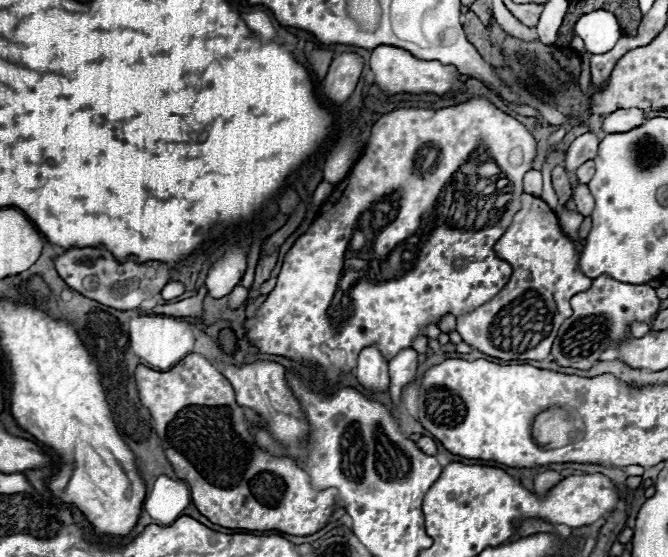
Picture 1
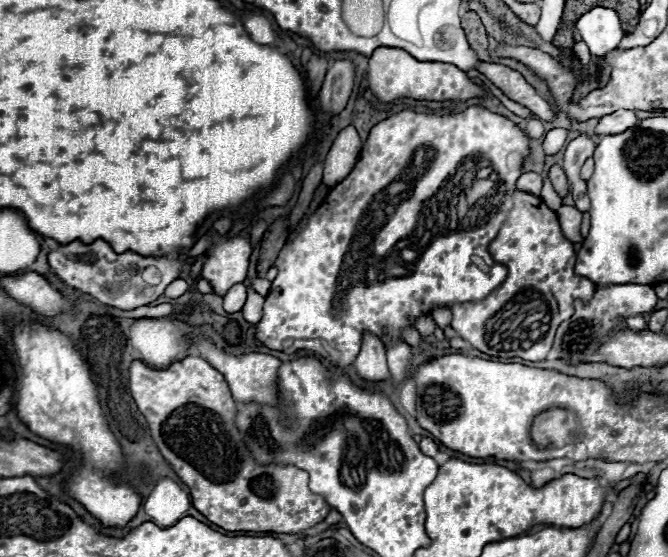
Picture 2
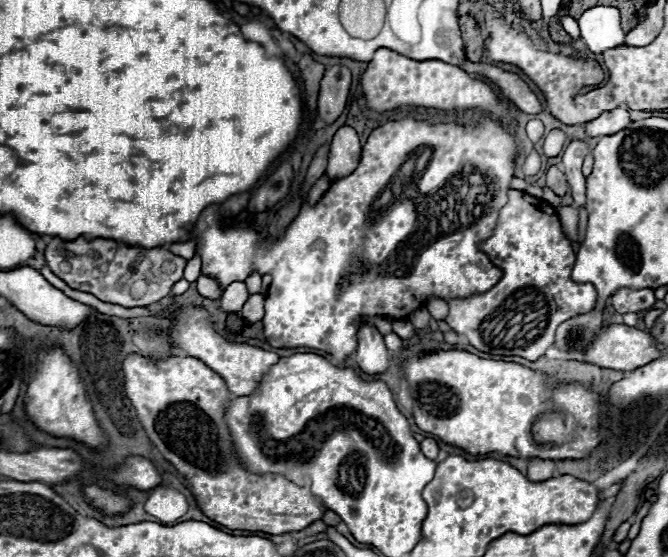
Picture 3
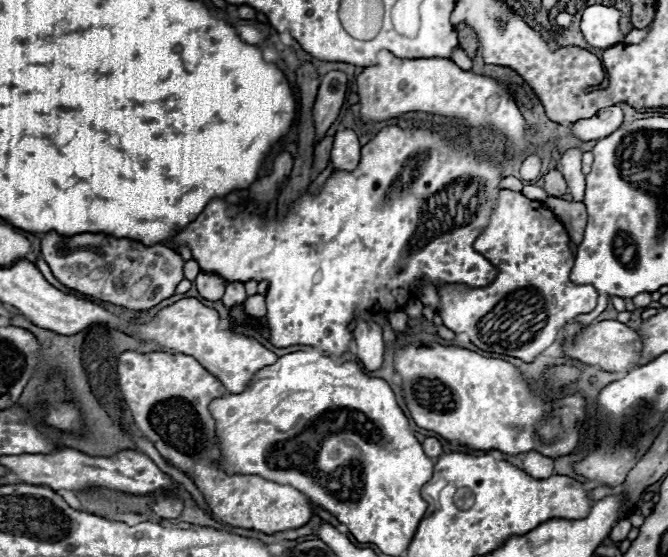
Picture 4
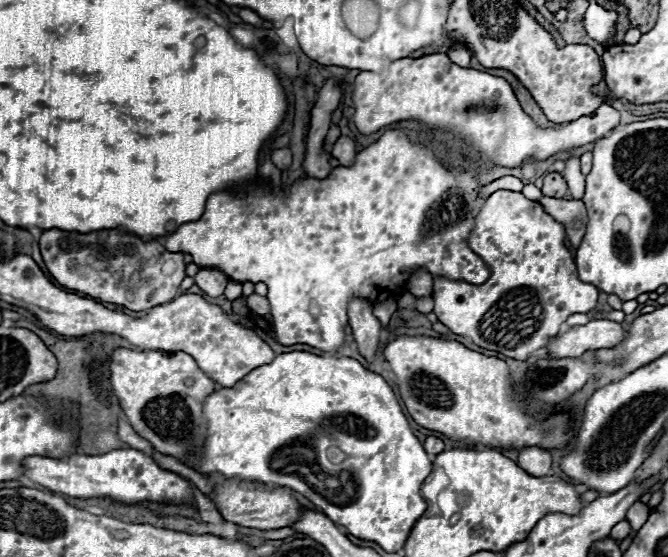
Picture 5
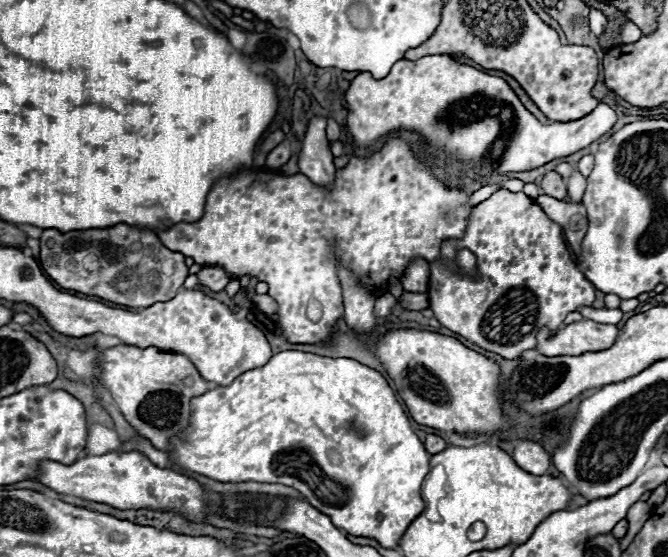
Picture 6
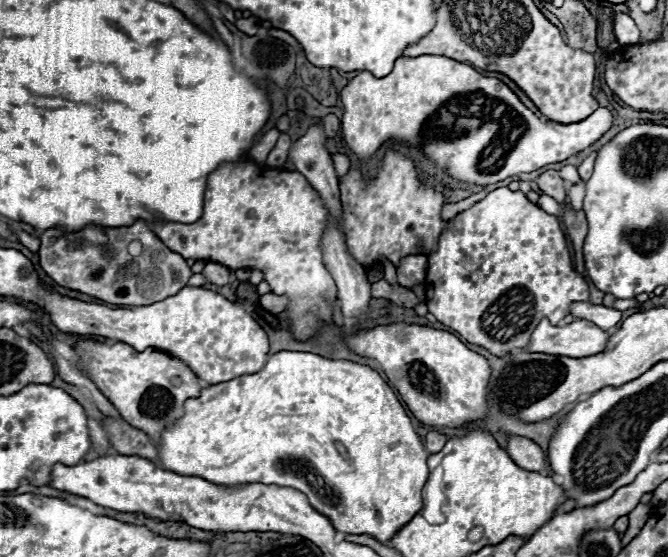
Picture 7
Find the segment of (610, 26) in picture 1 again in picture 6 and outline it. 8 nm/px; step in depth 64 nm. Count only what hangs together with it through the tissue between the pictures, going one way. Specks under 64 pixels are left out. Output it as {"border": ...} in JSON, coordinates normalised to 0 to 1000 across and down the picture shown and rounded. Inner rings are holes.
{"border":[[[883,18],[883,54],[898,65],[907,50],[907,29],[898,18]]]}

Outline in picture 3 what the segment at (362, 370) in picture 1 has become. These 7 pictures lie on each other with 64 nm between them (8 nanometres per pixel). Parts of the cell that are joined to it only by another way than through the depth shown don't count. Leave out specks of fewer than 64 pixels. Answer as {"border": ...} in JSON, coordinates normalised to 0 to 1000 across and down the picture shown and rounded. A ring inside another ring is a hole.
{"border":[[[542,582],[536,589],[536,628],[533,650],[548,671],[569,671],[581,661],[581,628],[575,621],[575,603],[566,589]]]}

